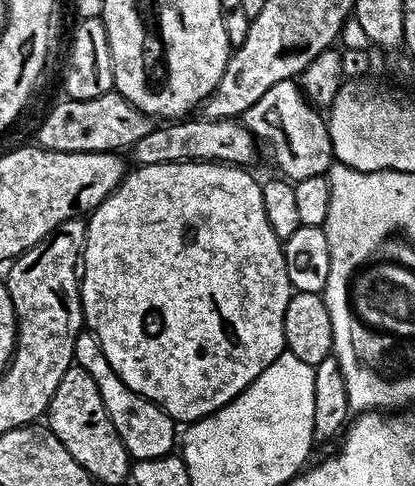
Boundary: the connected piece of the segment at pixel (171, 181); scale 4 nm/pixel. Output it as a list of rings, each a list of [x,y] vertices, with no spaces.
[[[196,161],[194,163],[166,163],[165,165],[136,166],[134,170],[135,171],[128,170],[126,174],[124,174],[115,192],[105,201],[101,201],[101,205],[90,212],[89,218],[87,219],[87,240],[83,246],[81,256],[81,294],[83,297],[83,318],[85,320],[85,327],[86,330],[91,331],[97,337],[101,349],[105,349],[105,357],[109,357],[109,365],[113,365],[117,377],[121,377],[121,381],[125,381],[125,385],[129,385],[129,389],[133,389],[141,397],[153,401],[162,411],[169,412],[172,419],[182,421],[184,424],[194,423],[195,420],[205,417],[209,413],[221,409],[229,401],[233,401],[233,397],[240,395],[240,393],[284,351],[283,326],[285,325],[285,305],[289,305],[293,288],[289,281],[289,273],[285,273],[283,245],[281,240],[277,237],[277,233],[273,233],[273,229],[269,225],[269,217],[265,217],[265,201],[261,201],[260,180],[258,178],[255,180],[254,177],[247,172],[247,169],[244,169],[242,166]]]

